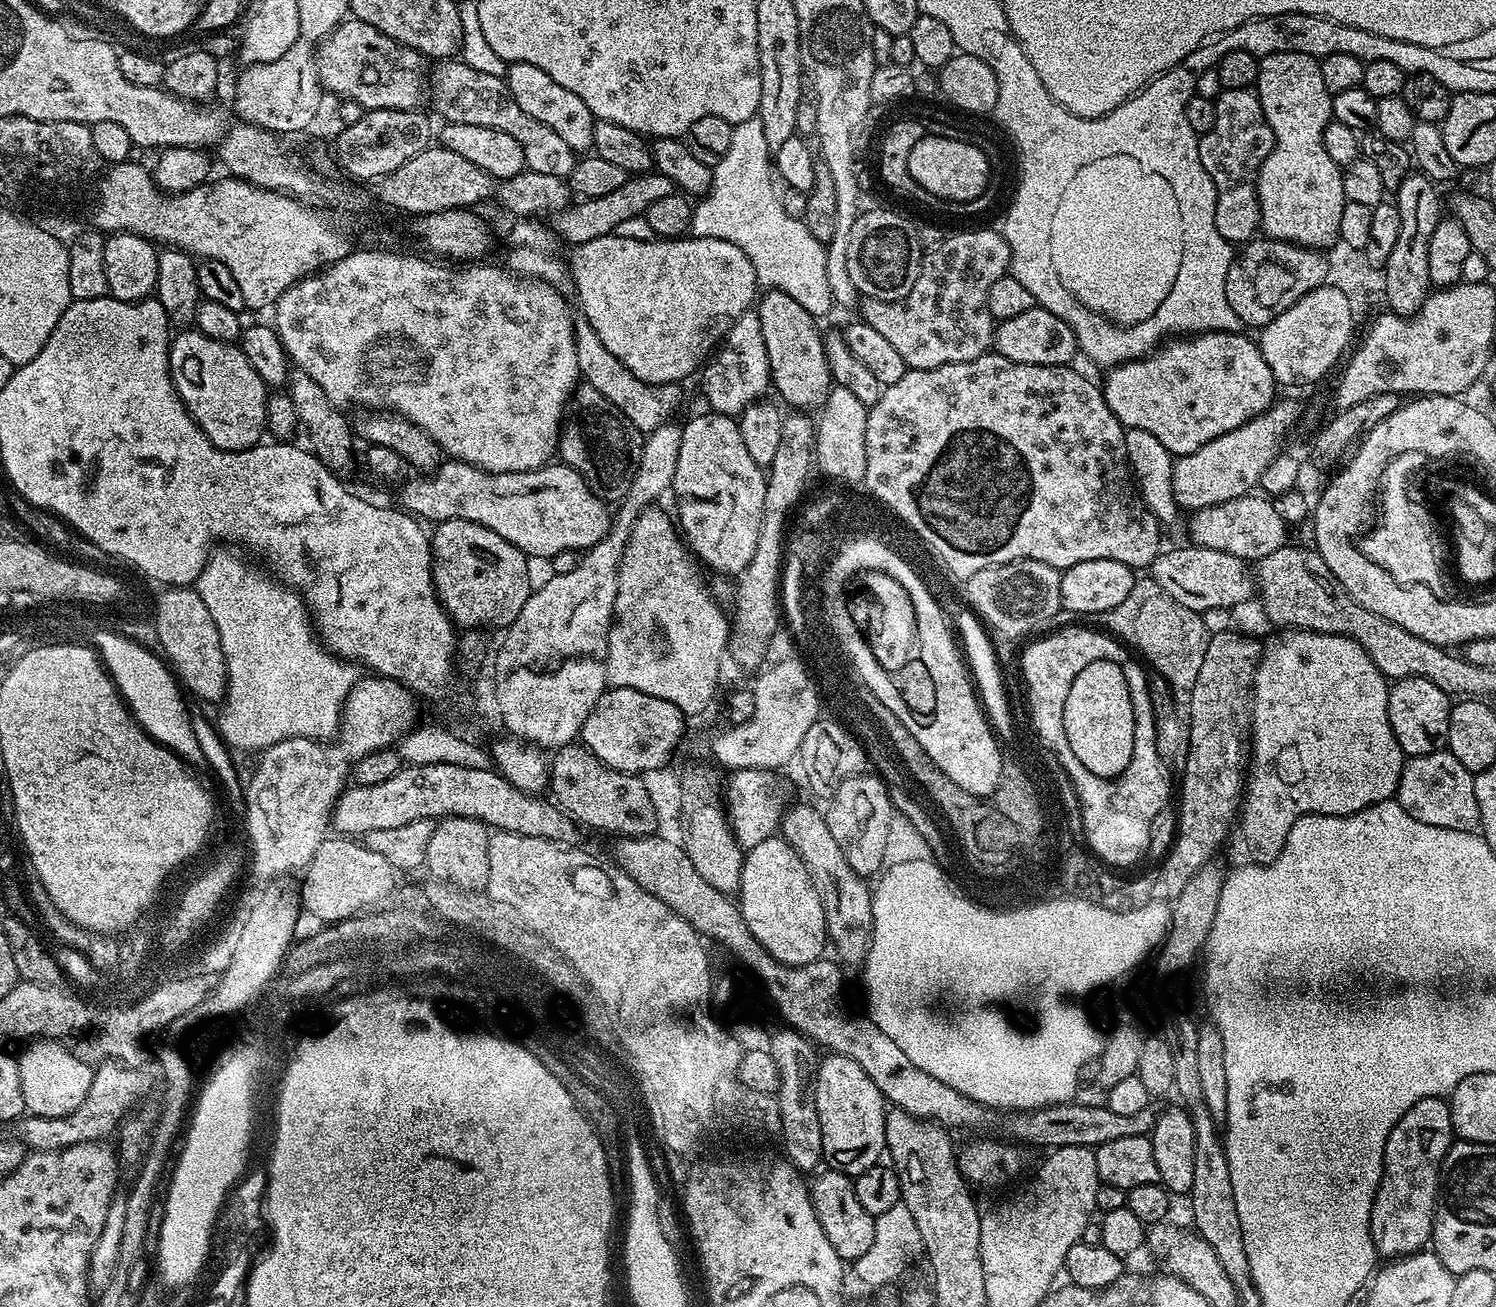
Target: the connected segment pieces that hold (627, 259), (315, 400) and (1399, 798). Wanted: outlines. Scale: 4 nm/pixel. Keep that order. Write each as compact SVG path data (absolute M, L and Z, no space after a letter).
M615 234L594 238L590 242L582 242L571 249L572 257L567 257L567 275L570 277L570 284L576 287L576 300L580 303L580 308L584 311L583 319L593 328L594 332L601 339L602 345L610 350L614 357L626 368L630 370L634 377L642 382L650 384L677 384L684 382L684 379L692 371L699 369L711 357L714 349L730 330L730 326L742 313L749 311L753 307L758 296L758 285L754 266L750 266L750 258L725 240L718 238L698 238L689 235L687 238L649 238L647 240L635 240L634 238L622 238Z
M293 367L288 373L286 393L297 410L299 427L302 432L308 435L307 443L311 451L316 453L316 457L327 466L332 473L341 478L348 478L352 472L352 467L356 464L356 456L352 453L352 440L354 441L354 428L347 420L345 413L336 407L330 398L326 398L326 390L306 374L306 370Z
M1447 750L1409 756L1405 759L1394 799L1406 814L1410 814L1410 818L1418 818L1418 822L1470 832L1480 826L1480 807L1478 798L1474 798L1473 775Z

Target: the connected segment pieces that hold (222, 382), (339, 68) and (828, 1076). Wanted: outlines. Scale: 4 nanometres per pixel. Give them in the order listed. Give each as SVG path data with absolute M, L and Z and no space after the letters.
M180 330L176 337L171 337L168 345L168 361L172 371L172 381L194 422L204 431L206 438L227 452L240 452L243 448L251 448L261 443L265 435L265 416L269 389L258 378L254 366L242 354L235 343L218 342L206 334L195 330Z
M355 18L345 19L343 24L319 41L316 49L318 78L325 93L340 96L341 101L353 100L365 110L373 108L393 108L394 110L416 110L426 100L426 72L419 52L400 44L394 38L382 34L374 26Z
M833 1052L814 1068L814 1091L818 1122L822 1122L823 1159L833 1160L835 1171L857 1177L870 1166L881 1163L885 1155L884 1117L886 1101L884 1095L870 1082L866 1070L854 1062Z

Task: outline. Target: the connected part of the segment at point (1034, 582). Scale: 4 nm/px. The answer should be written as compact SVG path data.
M1015 560L1009 564L986 566L986 570L978 570L978 574L963 581L964 592L968 595L967 607L993 633L1031 637L1041 631L1039 628L1043 624L1048 624L1056 615L1061 615L1060 573L1061 569L1037 560Z

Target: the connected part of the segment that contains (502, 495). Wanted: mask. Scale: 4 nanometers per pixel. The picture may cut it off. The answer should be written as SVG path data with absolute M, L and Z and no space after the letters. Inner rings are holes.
M448 458L435 470L413 476L416 477L406 481L400 488L398 504L403 511L425 521L465 520L481 524L494 530L498 538L506 538L506 542L522 550L529 558L551 558L559 552L580 552L592 548L602 542L614 519L613 513L608 513L609 505L592 491L592 487L576 473L575 468L564 462L549 462L529 472L483 472L472 464Z

